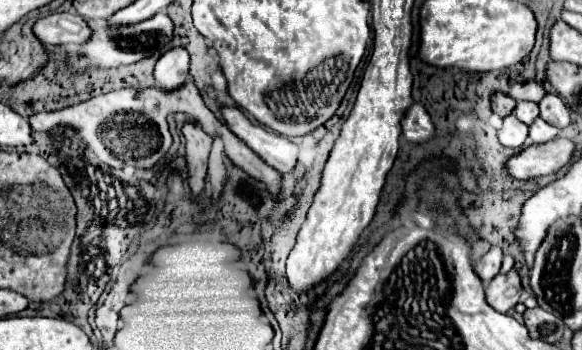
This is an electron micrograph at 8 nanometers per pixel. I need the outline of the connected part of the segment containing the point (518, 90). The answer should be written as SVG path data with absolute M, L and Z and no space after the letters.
M529 81L529 83L517 83L517 85L513 85L511 91L509 91L509 95L515 101L533 101L533 103L539 103L545 97L545 91L535 81Z

